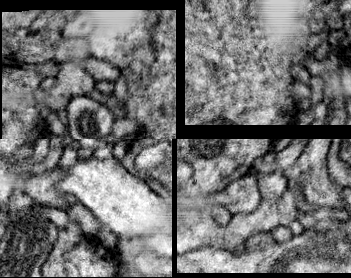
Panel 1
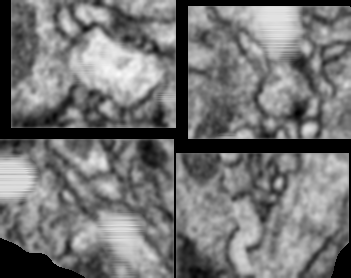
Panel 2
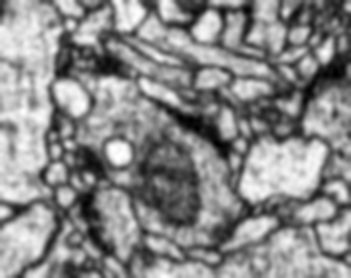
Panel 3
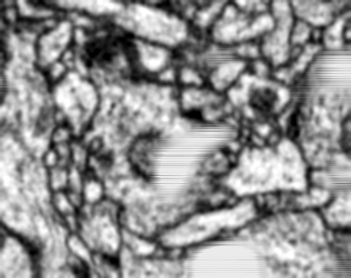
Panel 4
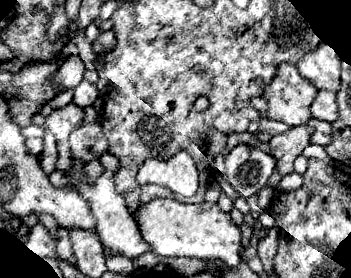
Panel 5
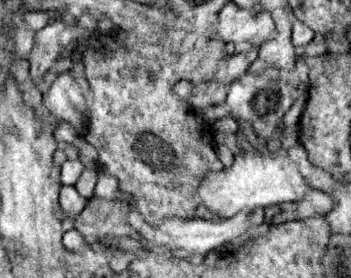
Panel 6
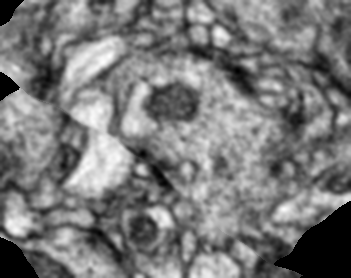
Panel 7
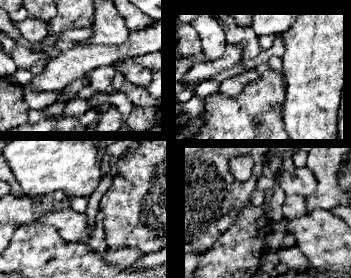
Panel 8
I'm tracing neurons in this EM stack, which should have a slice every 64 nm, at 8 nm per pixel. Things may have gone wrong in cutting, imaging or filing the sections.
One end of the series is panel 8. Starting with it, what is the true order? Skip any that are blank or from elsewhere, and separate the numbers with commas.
8, 3, 2, 4, 6, 7, 5, 1

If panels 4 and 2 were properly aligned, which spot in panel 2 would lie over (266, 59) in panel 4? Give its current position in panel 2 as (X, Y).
(61, 178)

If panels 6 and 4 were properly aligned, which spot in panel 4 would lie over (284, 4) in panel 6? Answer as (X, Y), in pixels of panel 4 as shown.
(284, 2)

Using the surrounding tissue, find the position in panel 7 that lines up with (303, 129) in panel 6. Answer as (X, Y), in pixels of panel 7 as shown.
(101, 240)

